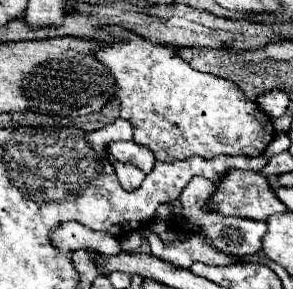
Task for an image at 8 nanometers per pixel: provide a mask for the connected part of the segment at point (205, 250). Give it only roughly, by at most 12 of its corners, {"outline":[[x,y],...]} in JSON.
{"outline":[[155,232],[143,236],[151,254],[189,268],[193,262],[227,266],[237,262],[201,236],[163,242]]}

